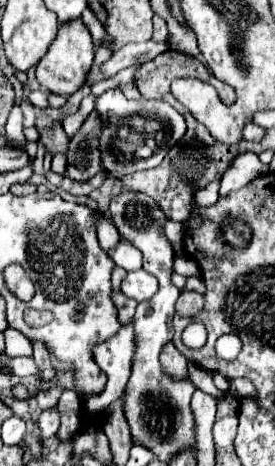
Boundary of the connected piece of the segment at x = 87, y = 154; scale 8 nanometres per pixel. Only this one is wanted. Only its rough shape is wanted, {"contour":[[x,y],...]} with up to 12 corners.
{"contour":[[91,113],[69,141],[67,177],[85,183],[99,173],[97,133]]}

